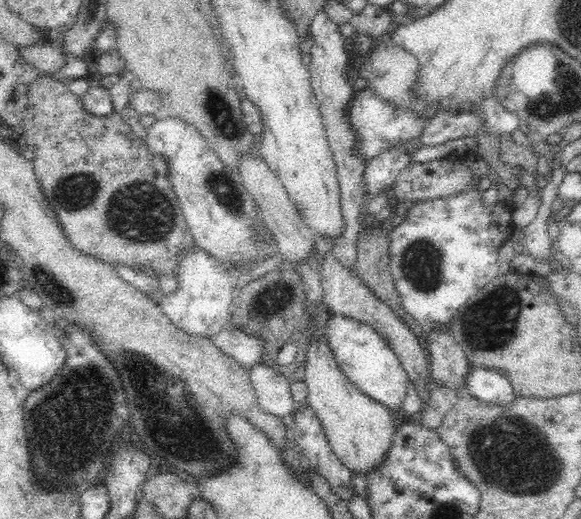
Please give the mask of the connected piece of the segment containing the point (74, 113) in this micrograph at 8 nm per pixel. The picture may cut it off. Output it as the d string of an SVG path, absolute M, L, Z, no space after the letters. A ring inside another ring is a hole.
M42 73L42 77L32 83L26 94L28 107L21 130L24 147L34 152L33 169L41 184L41 192L47 205L55 210L68 241L75 249L101 262L111 265L124 263L129 268L139 265L152 275L171 277L180 263L180 254L193 248L196 242L189 233L177 197L171 189L167 162L163 156L151 156L147 152L145 138L137 138L120 114L85 114L80 97L69 90L68 82L49 78L46 73ZM81 175L85 175L83 183L71 183L71 187L59 185L65 177L71 179Z

